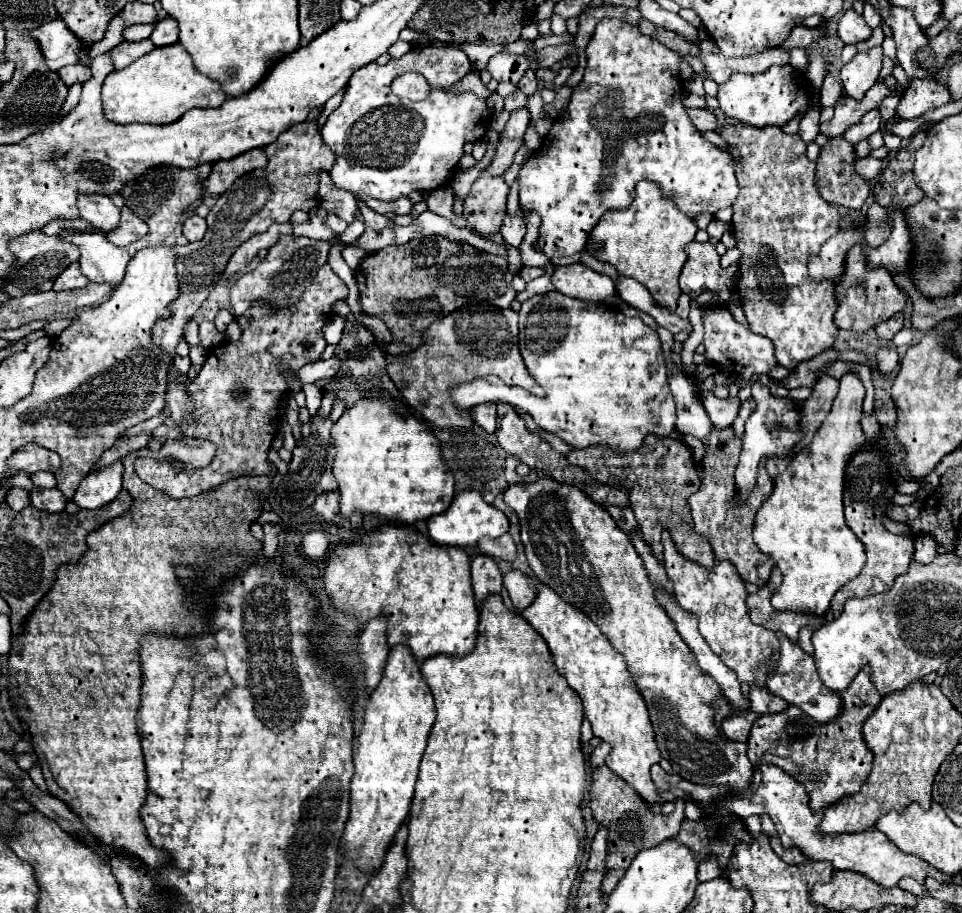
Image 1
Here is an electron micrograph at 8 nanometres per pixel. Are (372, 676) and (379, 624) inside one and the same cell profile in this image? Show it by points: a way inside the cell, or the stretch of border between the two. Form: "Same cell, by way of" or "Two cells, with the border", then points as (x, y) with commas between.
Same cell, by way of (369, 648)

